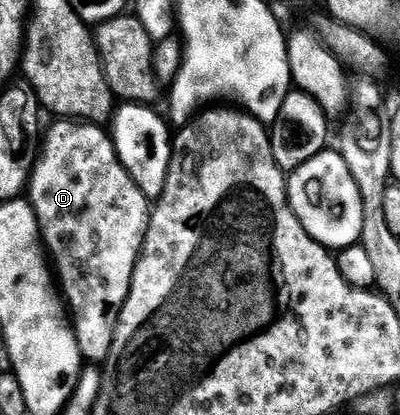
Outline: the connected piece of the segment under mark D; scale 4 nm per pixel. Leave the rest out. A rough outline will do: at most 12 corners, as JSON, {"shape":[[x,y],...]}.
{"shape":[[54,124],[29,201],[103,364],[153,206],[106,129]]}

